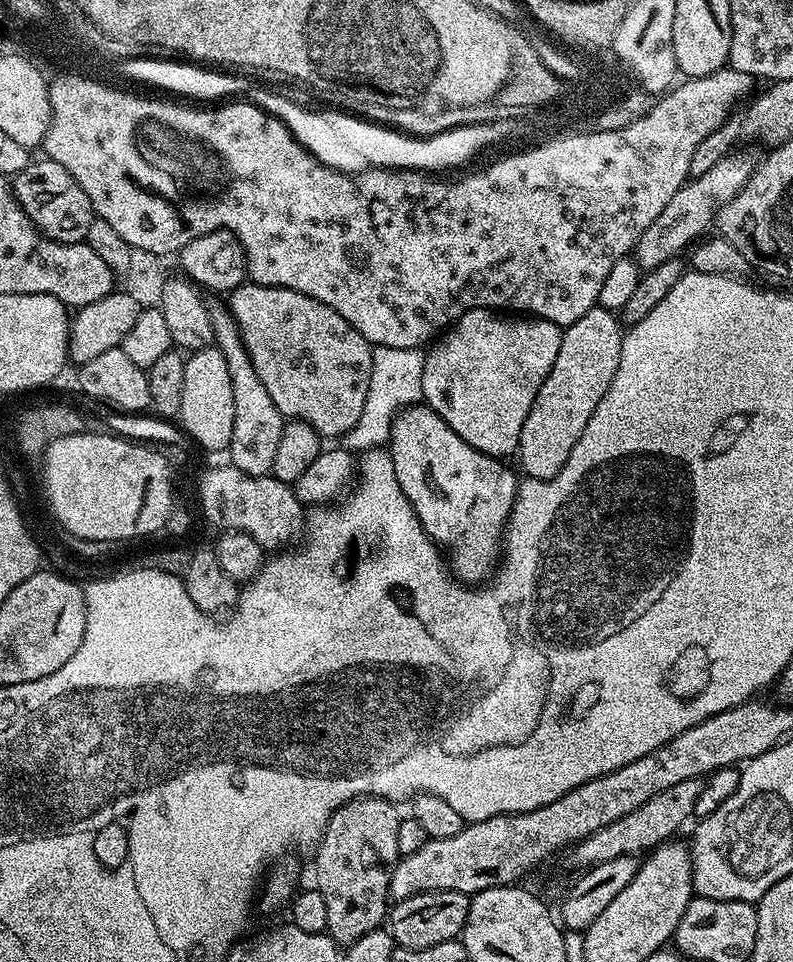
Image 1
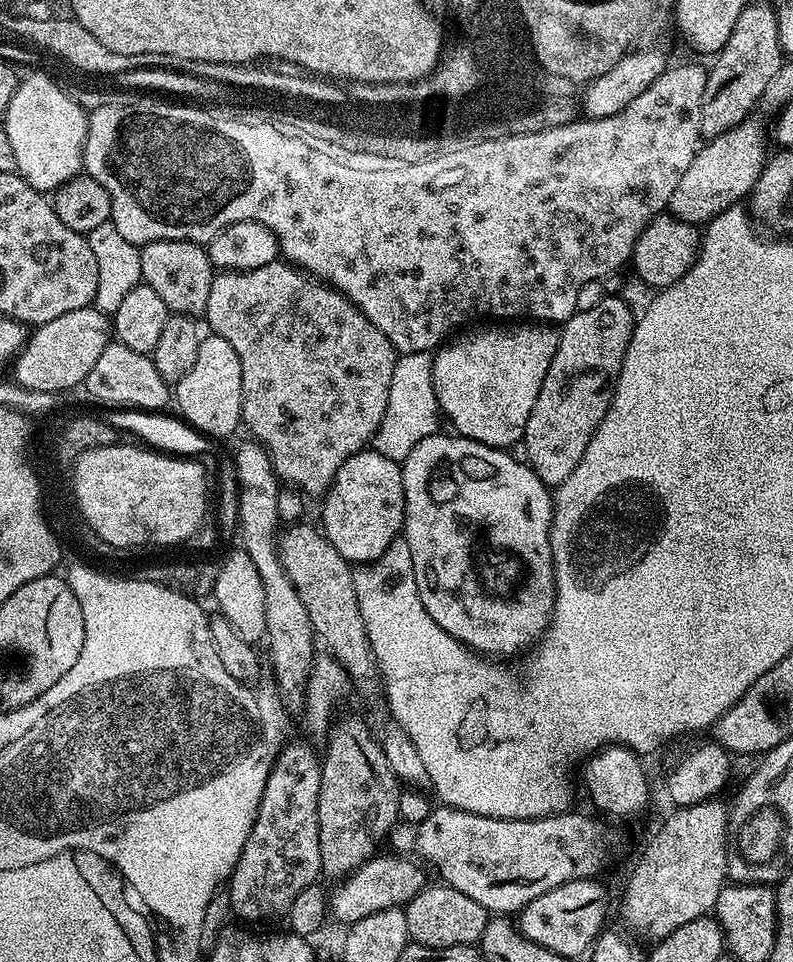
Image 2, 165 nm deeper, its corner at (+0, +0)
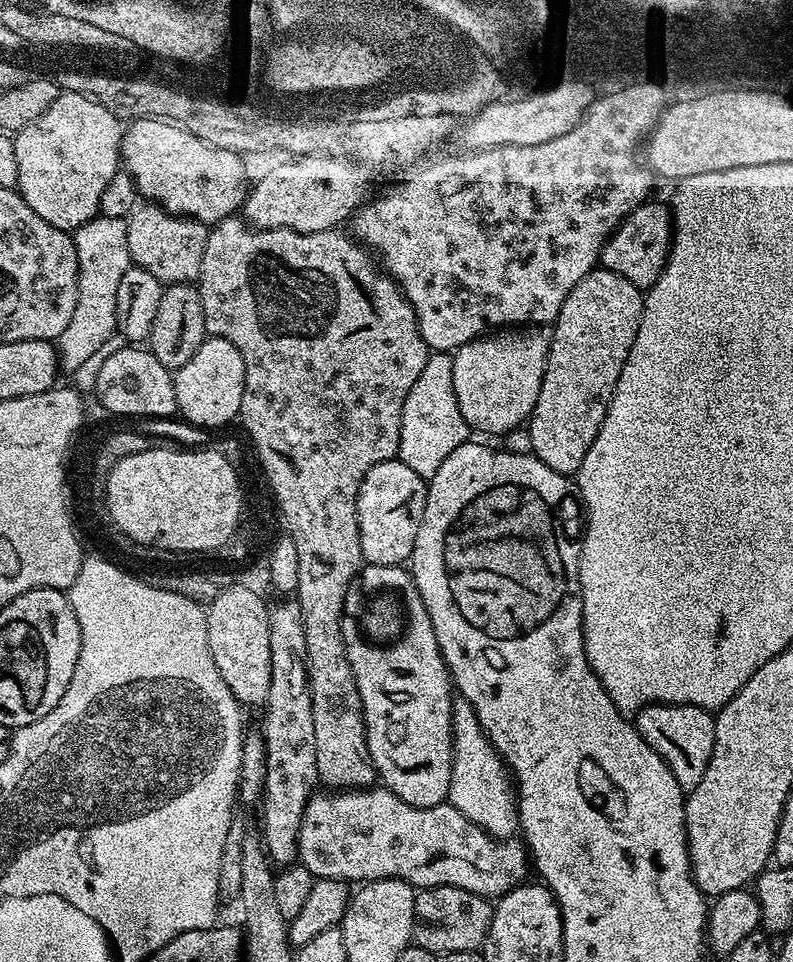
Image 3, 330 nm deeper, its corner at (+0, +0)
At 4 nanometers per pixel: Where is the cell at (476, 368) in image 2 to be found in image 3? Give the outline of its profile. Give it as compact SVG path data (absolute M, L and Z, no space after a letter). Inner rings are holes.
M543 324L527 326L508 326L491 334L481 335L469 344L456 349L454 362L454 398L458 398L458 410L462 410L462 418L466 418L469 429L489 432L497 438L519 429L527 421L534 410L534 402L538 402L538 390L542 390L542 374L546 370L546 362L550 354L552 328Z

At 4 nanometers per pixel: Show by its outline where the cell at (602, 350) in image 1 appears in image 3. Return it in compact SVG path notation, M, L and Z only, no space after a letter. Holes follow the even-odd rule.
M599 266L593 268L586 278L582 278L582 282L578 282L578 286L574 286L574 290L566 294L560 317L552 328L550 354L542 374L542 390L538 390L538 402L534 402L532 415L526 421L532 443L531 455L546 462L550 470L571 477L582 466L582 458L586 458L586 450L590 450L594 438L598 438L598 430L606 418L608 403L622 374L622 366L630 346L634 346L634 338L638 338L644 297L645 293L636 288L634 282L626 282L622 274L614 274Z

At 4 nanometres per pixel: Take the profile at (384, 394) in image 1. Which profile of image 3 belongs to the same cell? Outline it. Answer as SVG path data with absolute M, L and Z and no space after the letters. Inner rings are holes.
M432 352L426 362L422 374L418 374L418 382L410 386L410 394L406 394L406 402L402 406L402 434L398 458L414 474L418 474L426 482L433 474L458 450L458 446L469 443L470 429L466 418L462 418L462 410L458 410L458 398L454 398L454 362L451 352Z

